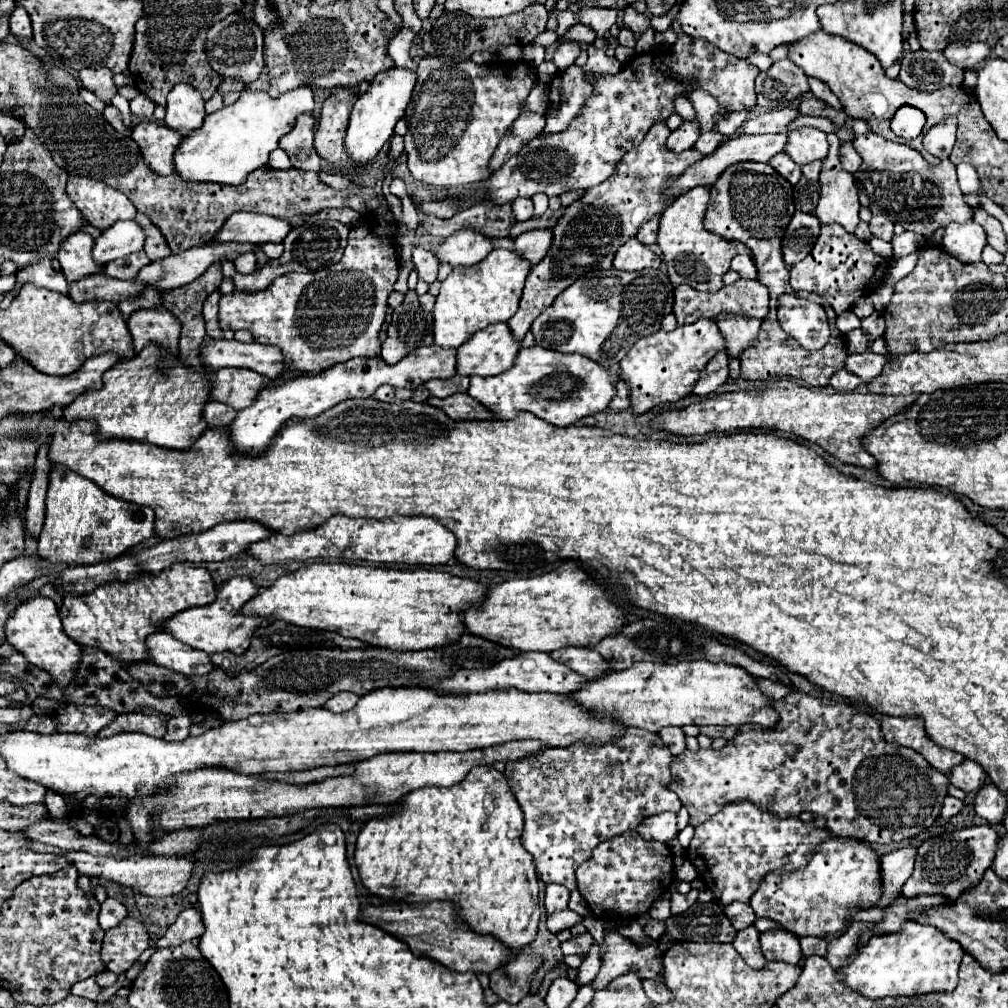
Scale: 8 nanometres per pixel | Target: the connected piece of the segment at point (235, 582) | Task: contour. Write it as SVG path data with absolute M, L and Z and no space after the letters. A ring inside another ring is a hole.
M234 576L218 588L216 600L212 604L198 606L198 608L186 608L186 610L174 614L172 618L168 618L164 622L162 630L172 634L182 644L198 648L206 654L224 652L224 650L236 650L236 654L240 654L240 650L244 646L248 646L248 638L252 638L252 630L256 630L256 626L266 624L262 618L244 618L240 614L240 606L254 594L256 594L256 586L252 584L250 578Z

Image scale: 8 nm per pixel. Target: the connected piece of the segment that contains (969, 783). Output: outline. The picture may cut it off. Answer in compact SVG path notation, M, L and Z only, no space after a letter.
M964 760L950 772L950 784L964 792L978 792L986 784L986 772L974 760Z

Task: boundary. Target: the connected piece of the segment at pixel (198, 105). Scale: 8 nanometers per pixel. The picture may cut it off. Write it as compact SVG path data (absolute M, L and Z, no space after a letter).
M176 84L168 94L166 104L166 126L178 130L182 136L188 136L204 122L204 98L194 86Z

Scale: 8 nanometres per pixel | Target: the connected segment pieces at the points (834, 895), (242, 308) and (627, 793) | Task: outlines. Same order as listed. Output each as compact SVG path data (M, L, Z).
M828 838L824 840L818 850L808 858L808 866L798 872L788 874L766 874L764 882L752 896L749 905L754 914L760 918L770 918L784 926L786 930L794 932L796 936L828 936L828 934L840 934L852 920L848 920L848 914L858 910L870 910L874 908L882 898L882 870L880 870L880 854L864 840L858 838Z
M366 218L357 228L358 230L350 231L348 246L338 264L324 268L324 270L308 272L308 274L288 272L288 274L282 274L280 278L276 278L266 290L260 290L254 294L234 290L234 294L220 298L218 320L220 320L222 328L250 330L256 342L278 346L282 350L284 370L278 378L270 380L264 388L280 386L298 376L316 376L322 370L328 370L330 366L340 364L340 362L348 362L356 356L374 358L380 354L378 334L380 334L380 328L382 328L382 322L384 322L384 316L388 310L386 300L388 300L390 292L394 290L394 282L398 280L400 262L398 262L398 254L396 254L392 238L386 236L382 232L382 228L378 228L378 226L370 226L370 232L368 232L366 221L373 220Z
M626 728L616 740L602 744L576 742L566 748L548 748L540 758L524 758L520 762L508 762L504 776L510 784L524 812L522 844L534 856L534 866L542 882L558 882L568 890L576 888L576 868L586 862L592 850L626 830L636 830L640 822L656 812L678 812L680 798L668 790L670 784L670 750L660 742L660 736L648 730Z

